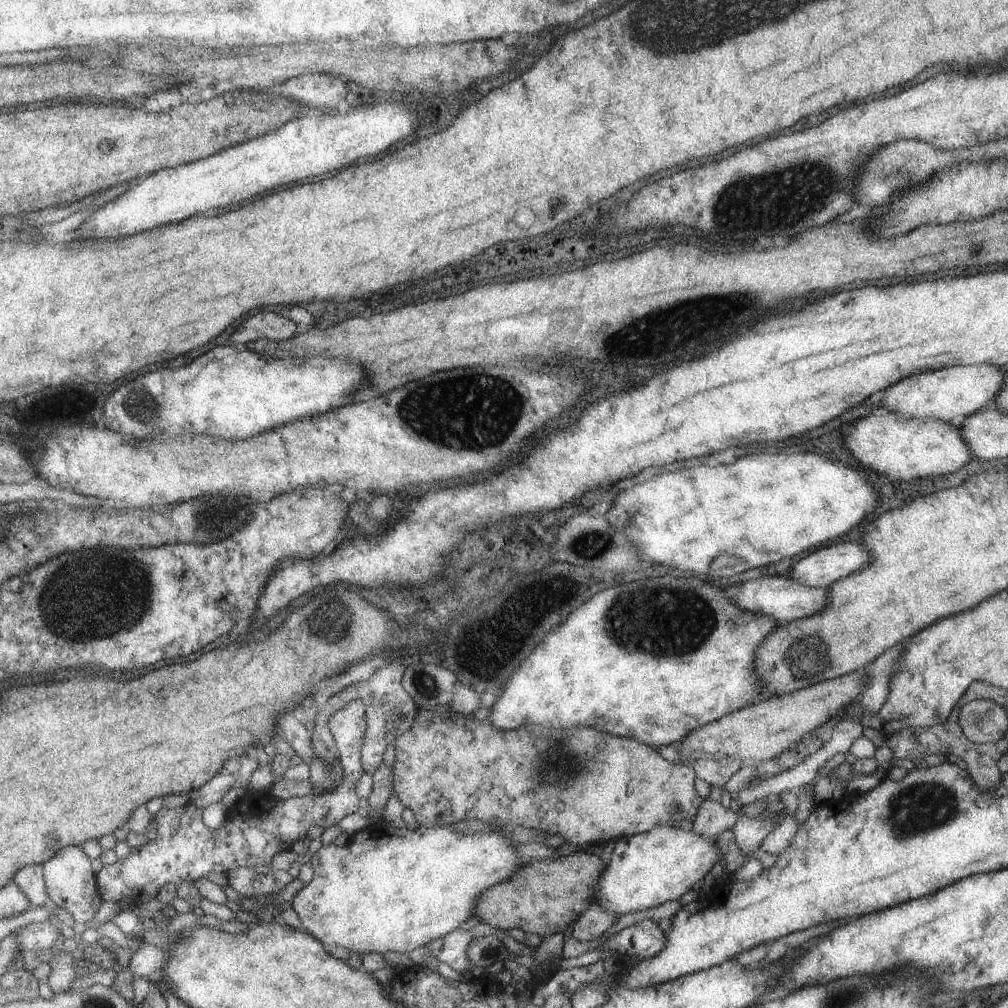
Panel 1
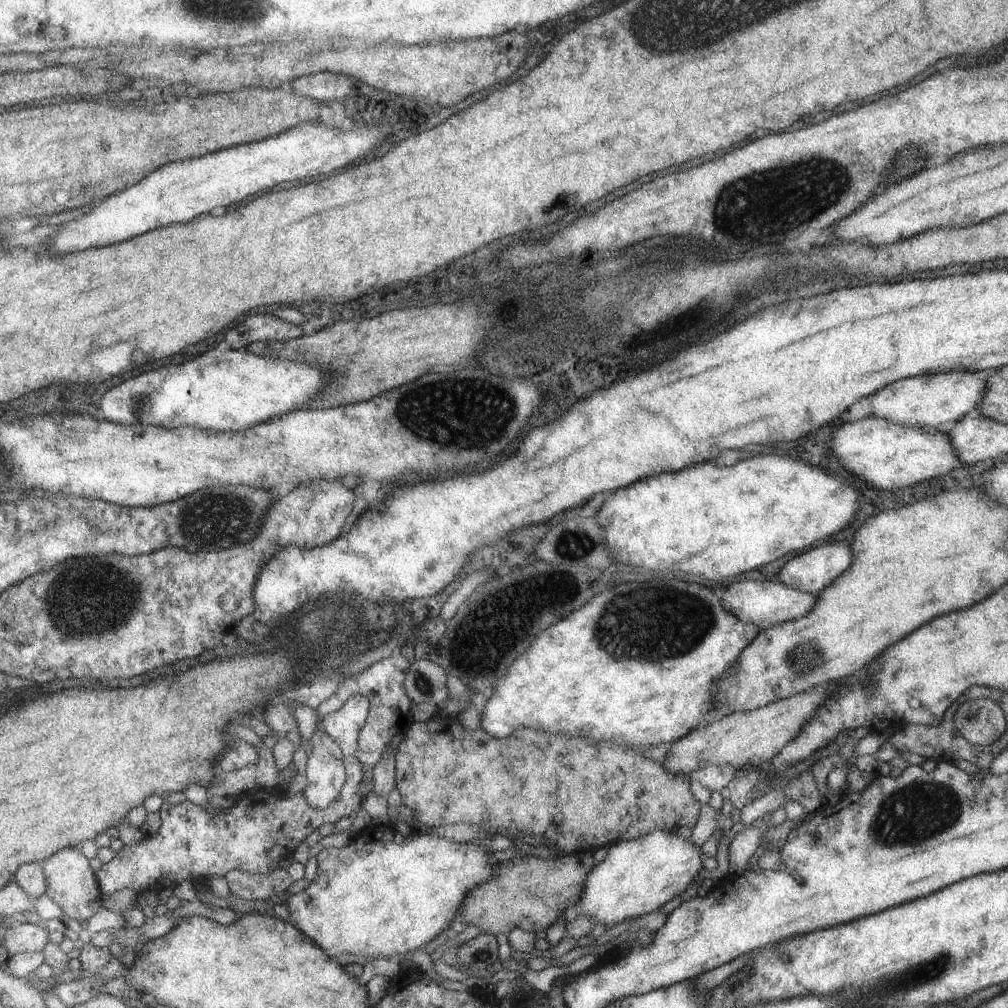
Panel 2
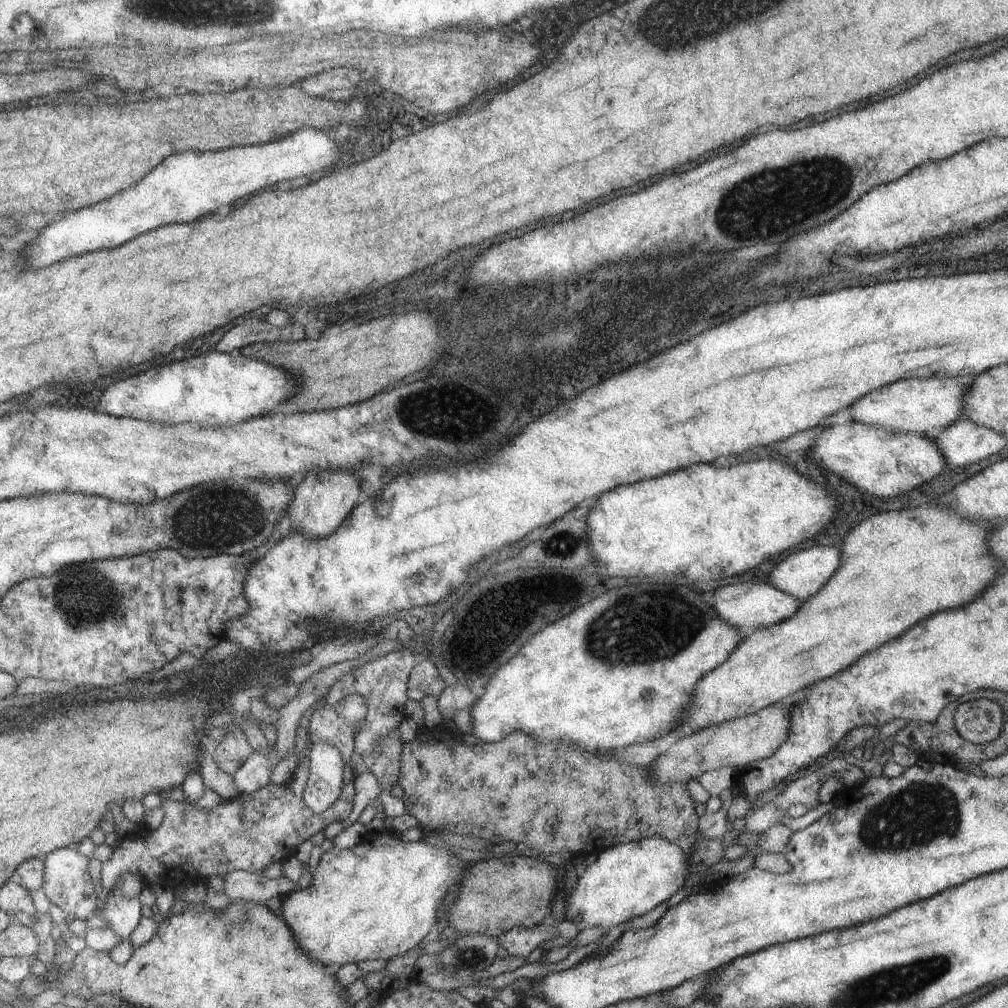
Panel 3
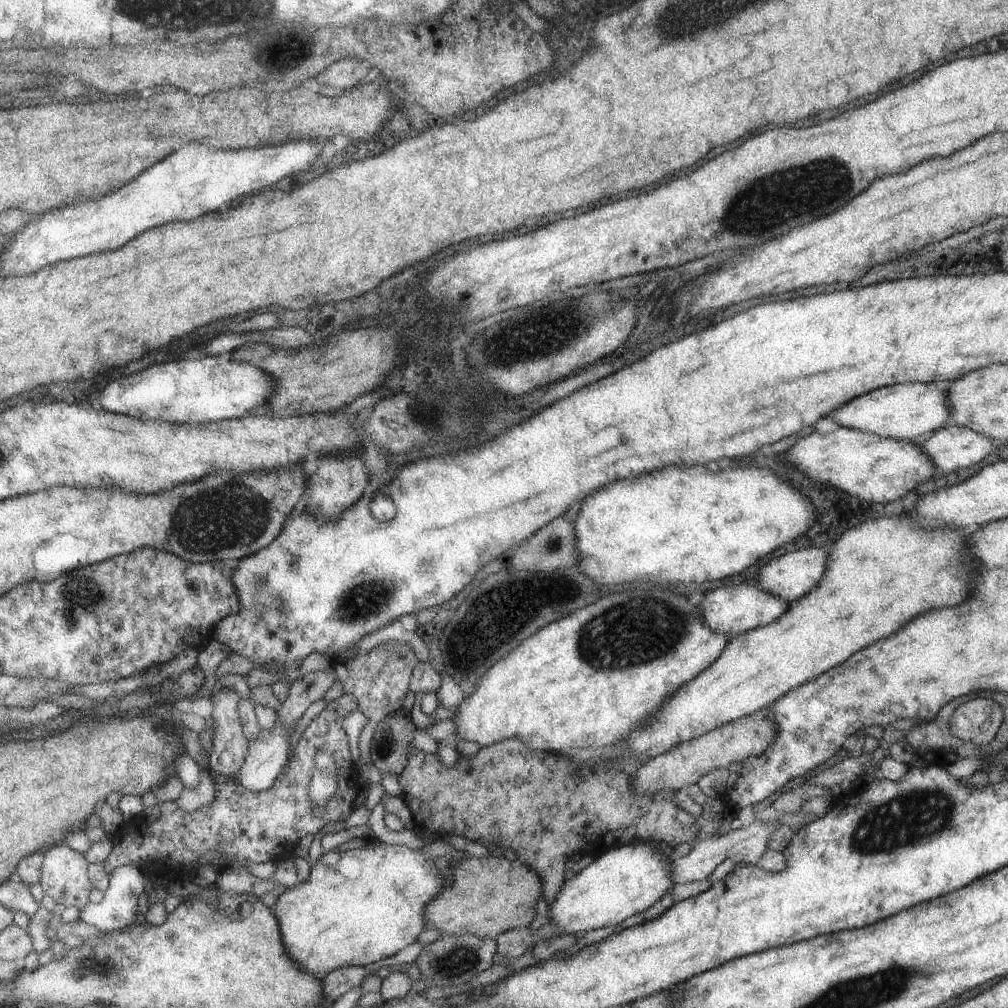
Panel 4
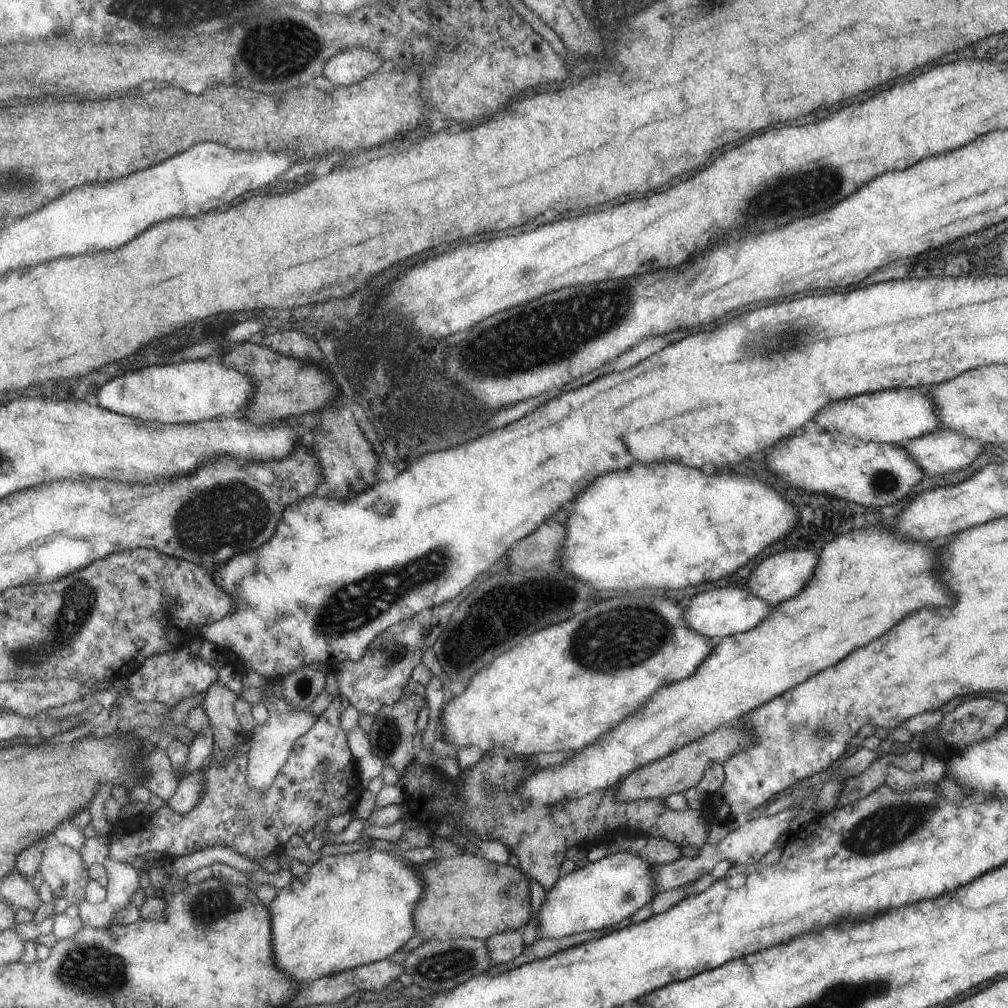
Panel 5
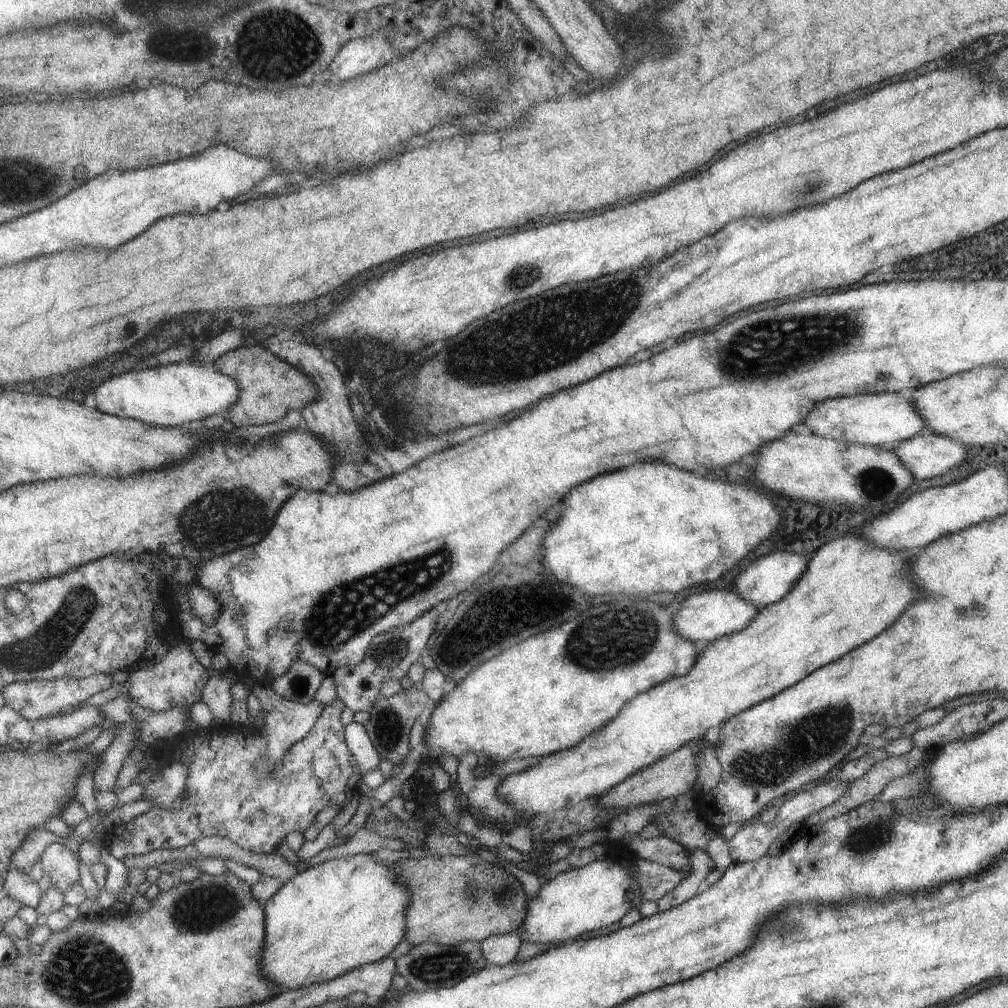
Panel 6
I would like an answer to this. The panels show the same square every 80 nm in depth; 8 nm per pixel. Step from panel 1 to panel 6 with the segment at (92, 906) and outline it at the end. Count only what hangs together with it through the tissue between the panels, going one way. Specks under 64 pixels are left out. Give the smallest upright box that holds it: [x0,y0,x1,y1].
[39,844,80,892]

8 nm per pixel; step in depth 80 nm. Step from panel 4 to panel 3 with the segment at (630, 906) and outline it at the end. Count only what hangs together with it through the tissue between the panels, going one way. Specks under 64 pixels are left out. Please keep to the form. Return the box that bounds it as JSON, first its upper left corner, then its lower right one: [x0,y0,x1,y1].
[564,837,689,931]

